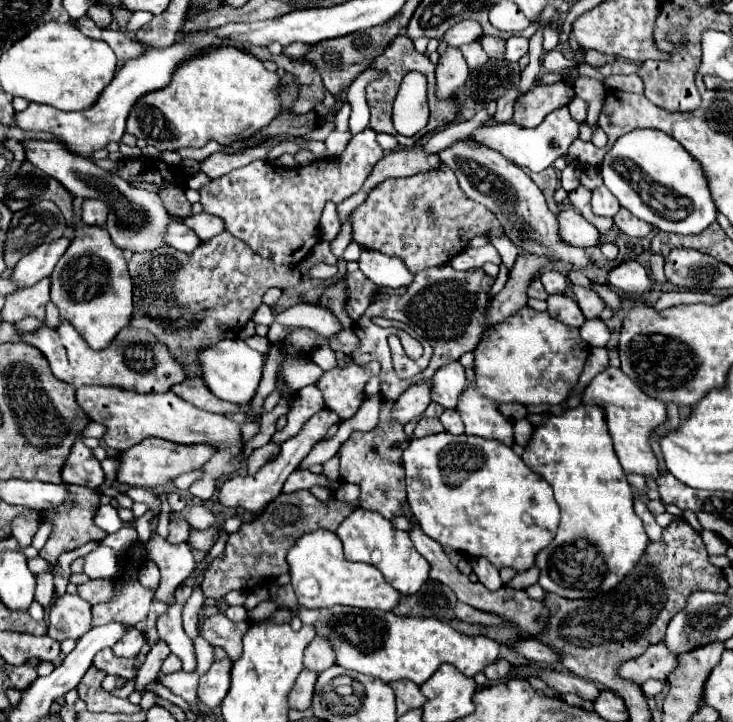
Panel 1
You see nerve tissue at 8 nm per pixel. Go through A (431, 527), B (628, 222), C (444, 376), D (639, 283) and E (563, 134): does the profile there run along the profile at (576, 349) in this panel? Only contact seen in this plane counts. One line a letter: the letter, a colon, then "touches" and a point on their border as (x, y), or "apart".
A: touches (489, 438)
B: apart
C: touches (460, 395)
D: apart
E: apart

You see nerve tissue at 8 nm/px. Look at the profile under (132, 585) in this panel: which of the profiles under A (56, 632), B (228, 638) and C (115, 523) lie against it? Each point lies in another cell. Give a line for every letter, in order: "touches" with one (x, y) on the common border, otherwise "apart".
A: touches (92, 616)
B: apart
C: apart

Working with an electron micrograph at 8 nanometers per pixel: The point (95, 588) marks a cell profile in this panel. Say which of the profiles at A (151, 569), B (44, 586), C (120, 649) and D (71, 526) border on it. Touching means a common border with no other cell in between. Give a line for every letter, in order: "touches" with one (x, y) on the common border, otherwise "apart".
A: apart
B: apart
C: apart
D: apart

